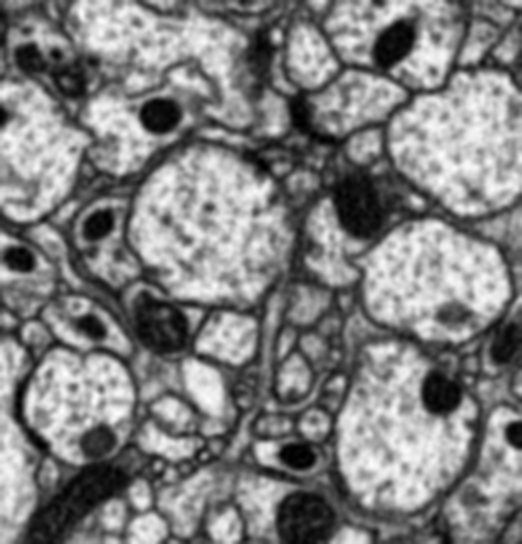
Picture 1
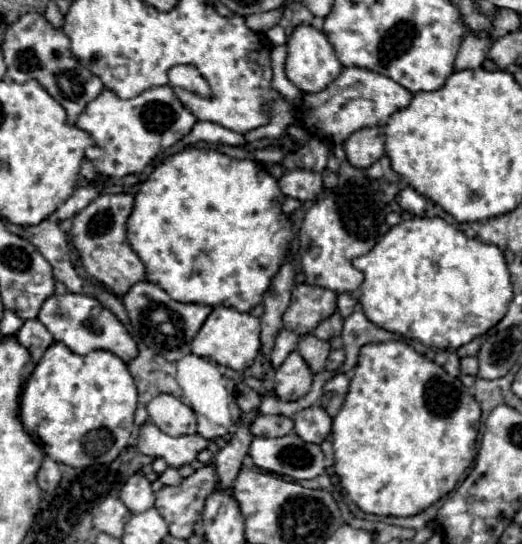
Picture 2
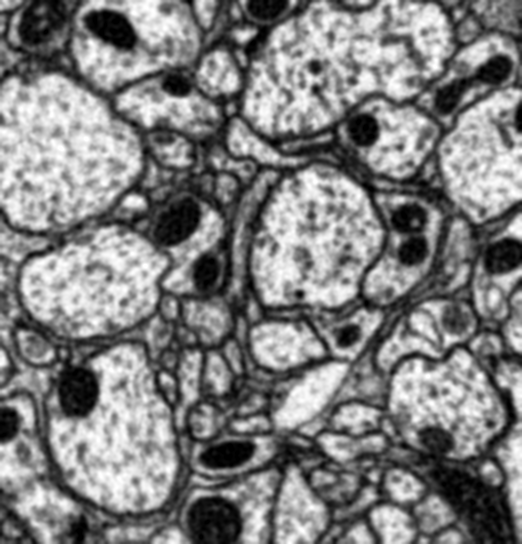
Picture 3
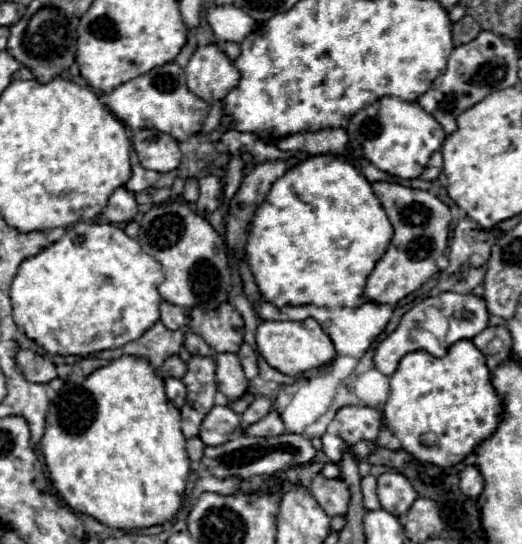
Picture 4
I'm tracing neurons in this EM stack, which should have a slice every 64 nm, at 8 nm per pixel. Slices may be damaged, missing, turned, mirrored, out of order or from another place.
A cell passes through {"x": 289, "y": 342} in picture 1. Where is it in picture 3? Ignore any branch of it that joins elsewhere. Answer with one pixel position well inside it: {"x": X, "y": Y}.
{"x": 232, "y": 352}

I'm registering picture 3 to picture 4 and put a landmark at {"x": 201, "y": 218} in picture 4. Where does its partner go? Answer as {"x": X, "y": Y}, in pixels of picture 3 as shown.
{"x": 213, "y": 215}

